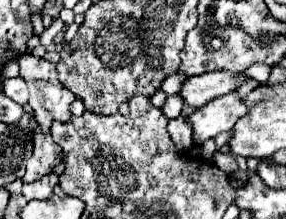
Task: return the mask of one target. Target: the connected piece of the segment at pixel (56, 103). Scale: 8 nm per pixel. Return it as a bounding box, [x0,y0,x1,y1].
[19,53,75,131]

